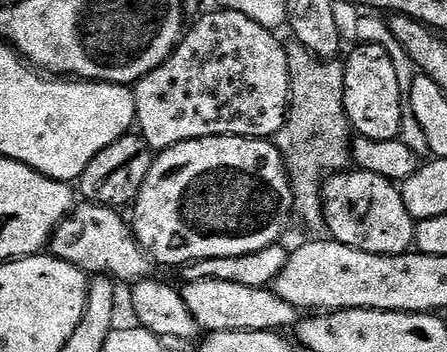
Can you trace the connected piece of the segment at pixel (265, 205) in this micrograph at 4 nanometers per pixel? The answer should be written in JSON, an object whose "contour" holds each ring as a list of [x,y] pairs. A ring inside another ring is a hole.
{"contour":[[[209,136],[180,142],[157,153],[132,211],[134,235],[149,252],[151,260],[159,265],[185,266],[196,260],[252,254],[279,243],[296,209],[286,158],[277,143],[249,136]]]}

